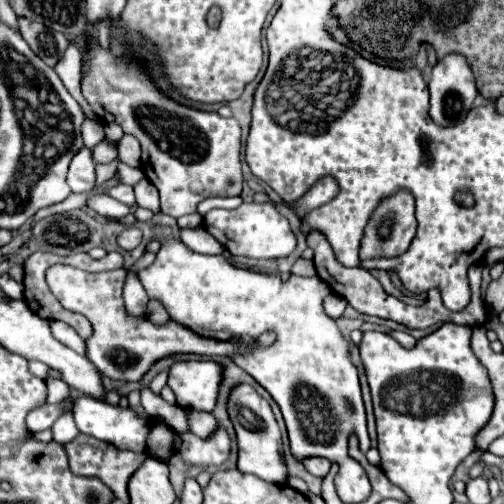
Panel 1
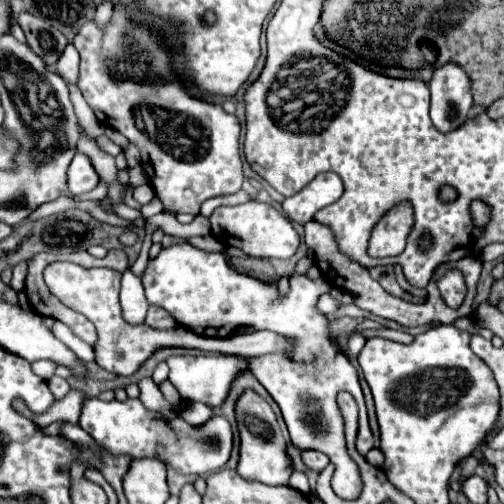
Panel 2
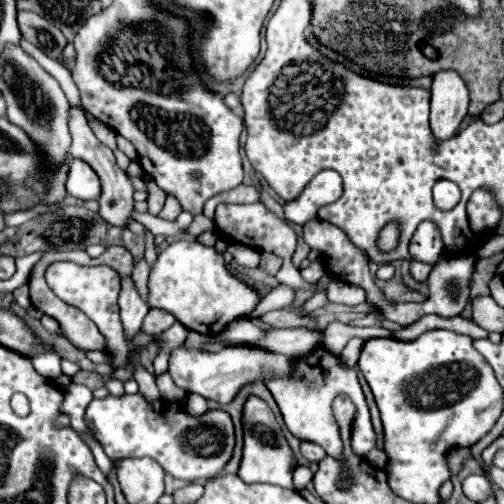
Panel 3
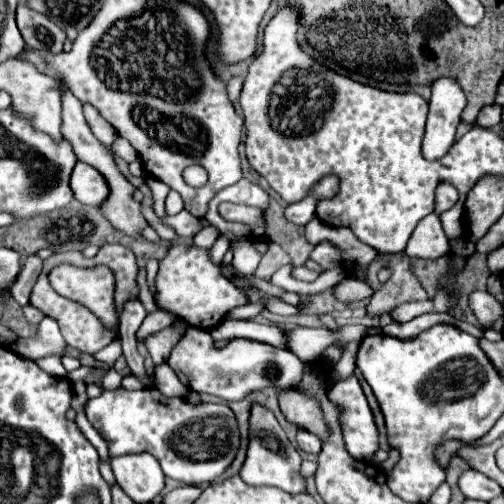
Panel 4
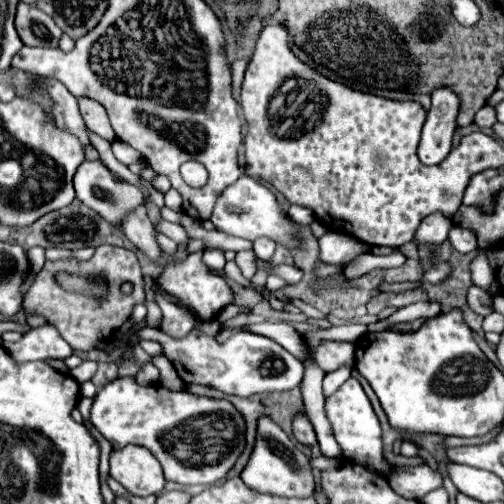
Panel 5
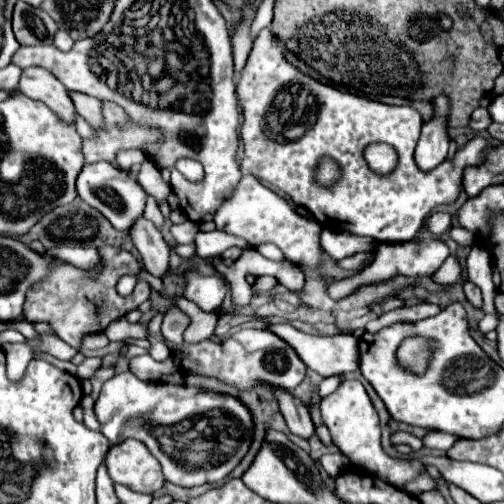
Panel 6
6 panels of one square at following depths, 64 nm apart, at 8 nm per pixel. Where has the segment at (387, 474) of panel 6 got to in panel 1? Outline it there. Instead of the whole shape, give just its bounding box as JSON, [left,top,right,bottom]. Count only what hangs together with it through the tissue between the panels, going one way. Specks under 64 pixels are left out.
[138,238,370,502]

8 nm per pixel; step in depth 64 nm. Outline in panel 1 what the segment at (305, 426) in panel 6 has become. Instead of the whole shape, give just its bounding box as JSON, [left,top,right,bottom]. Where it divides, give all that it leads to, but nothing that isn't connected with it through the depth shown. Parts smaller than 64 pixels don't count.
[304,458,330,478]

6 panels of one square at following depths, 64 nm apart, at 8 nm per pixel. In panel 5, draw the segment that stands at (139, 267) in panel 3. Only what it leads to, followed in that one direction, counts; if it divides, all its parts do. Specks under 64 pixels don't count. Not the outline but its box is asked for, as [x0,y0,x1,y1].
[145,301,162,327]

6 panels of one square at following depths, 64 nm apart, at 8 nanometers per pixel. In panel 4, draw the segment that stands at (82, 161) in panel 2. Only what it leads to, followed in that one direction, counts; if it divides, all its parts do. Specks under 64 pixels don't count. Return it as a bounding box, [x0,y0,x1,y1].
[70,162,110,208]

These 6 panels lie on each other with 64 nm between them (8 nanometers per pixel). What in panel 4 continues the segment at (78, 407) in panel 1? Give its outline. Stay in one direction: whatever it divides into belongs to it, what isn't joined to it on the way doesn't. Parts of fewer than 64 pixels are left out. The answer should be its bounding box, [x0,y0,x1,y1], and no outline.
[86,388,238,484]

